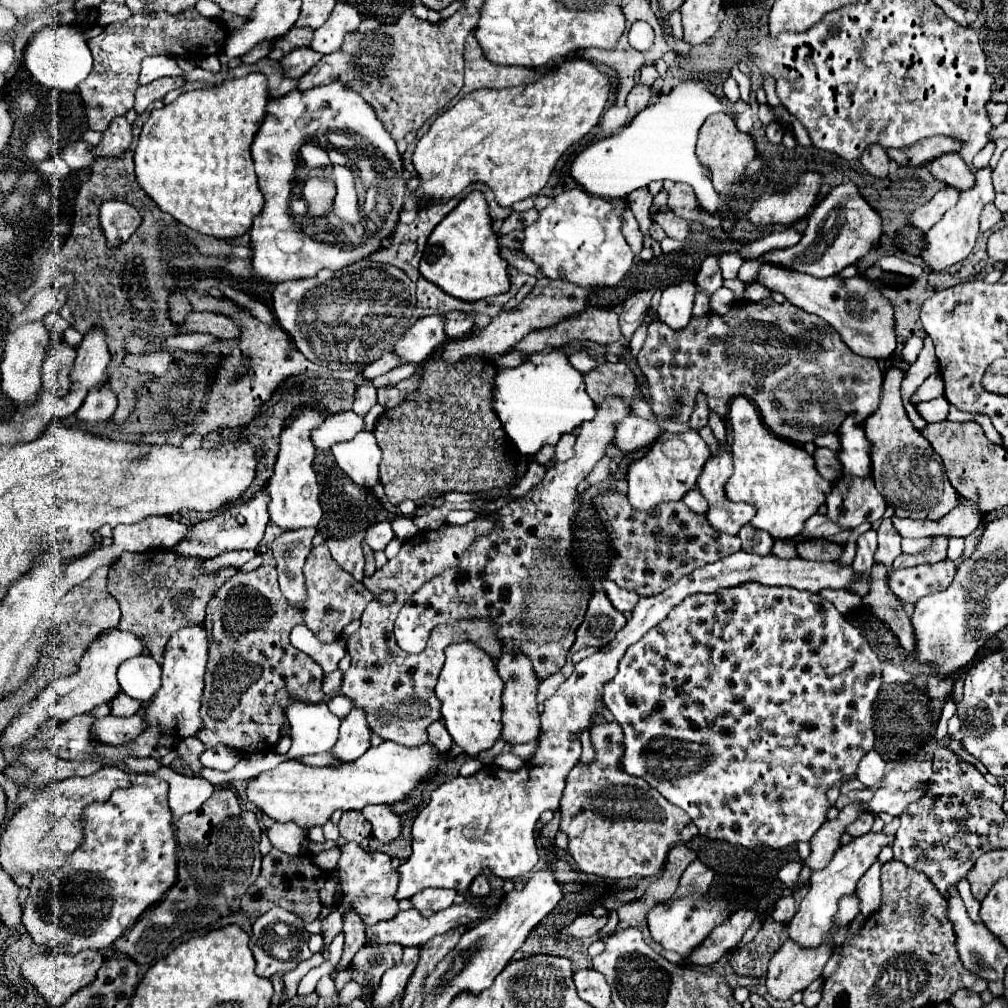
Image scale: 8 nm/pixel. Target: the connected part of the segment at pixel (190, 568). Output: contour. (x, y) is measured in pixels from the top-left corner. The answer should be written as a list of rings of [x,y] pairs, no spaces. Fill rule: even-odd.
[[[152,550],[144,554],[124,552],[108,572],[108,592],[116,598],[122,610],[118,628],[136,634],[154,660],[162,662],[168,638],[192,622],[204,624],[204,610],[208,600],[234,574],[234,568],[224,568],[218,574],[204,576],[198,572],[196,558],[184,560],[170,550]]]

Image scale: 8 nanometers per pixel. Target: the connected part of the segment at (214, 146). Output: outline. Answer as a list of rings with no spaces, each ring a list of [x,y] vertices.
[[[248,74],[232,82],[224,82],[212,90],[194,90],[180,94],[172,104],[154,108],[142,128],[140,142],[134,152],[136,180],[140,188],[158,204],[158,208],[180,224],[214,238],[238,238],[252,226],[256,214],[264,206],[262,192],[256,182],[250,144],[258,132],[268,104],[268,82],[264,74]]]

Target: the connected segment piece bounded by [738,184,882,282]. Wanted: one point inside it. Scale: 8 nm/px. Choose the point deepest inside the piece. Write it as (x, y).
(843, 228)

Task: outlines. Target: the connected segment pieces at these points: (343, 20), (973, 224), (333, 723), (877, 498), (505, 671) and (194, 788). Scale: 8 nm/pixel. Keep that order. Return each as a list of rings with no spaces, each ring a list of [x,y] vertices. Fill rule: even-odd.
[[[338,2],[330,14],[330,18],[318,28],[314,30],[314,38],[312,38],[312,50],[320,52],[320,54],[332,54],[334,50],[338,50],[342,46],[344,34],[352,32],[360,26],[362,16],[358,14],[358,10],[346,2]]]
[[[982,168],[976,172],[976,186],[972,190],[966,190],[960,194],[958,204],[952,210],[946,210],[944,216],[940,218],[940,222],[936,222],[932,226],[932,230],[928,230],[922,238],[922,250],[920,250],[920,258],[926,262],[926,270],[930,272],[944,272],[946,268],[962,262],[974,248],[976,242],[976,234],[980,230],[978,226],[978,216],[982,212],[982,208],[986,204],[994,202],[994,188],[992,188],[992,170],[990,168]]]
[[[290,700],[286,714],[292,738],[286,758],[328,752],[338,740],[338,726],[342,720],[332,714],[324,702],[312,706],[300,700]]]
[[[844,478],[832,486],[826,500],[828,518],[838,526],[852,530],[862,522],[876,522],[886,510],[882,494],[874,486],[874,478]]]
[[[504,652],[502,658],[496,664],[500,678],[504,680],[504,692],[502,692],[502,734],[500,738],[506,744],[524,744],[530,740],[536,740],[540,734],[540,714],[536,704],[536,690],[538,680],[532,670],[532,664],[526,656],[518,652]]]
[[[162,766],[154,776],[168,782],[168,806],[174,818],[198,810],[214,792],[214,786],[200,776],[176,774],[170,766]]]

